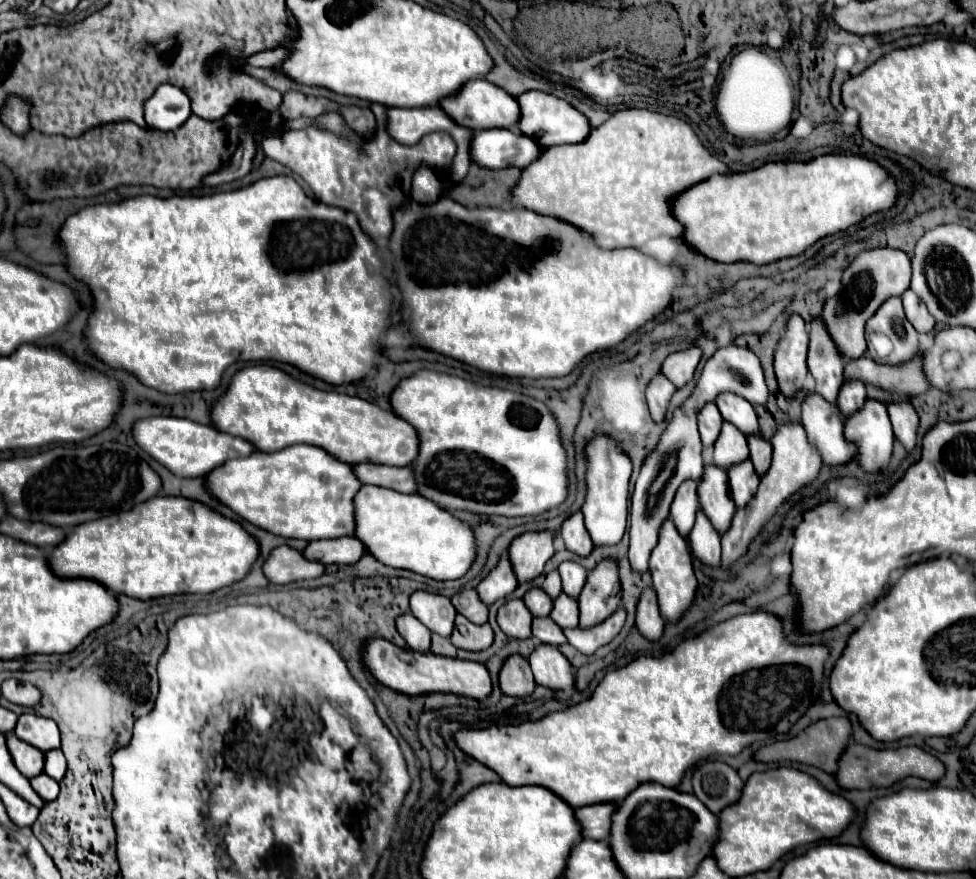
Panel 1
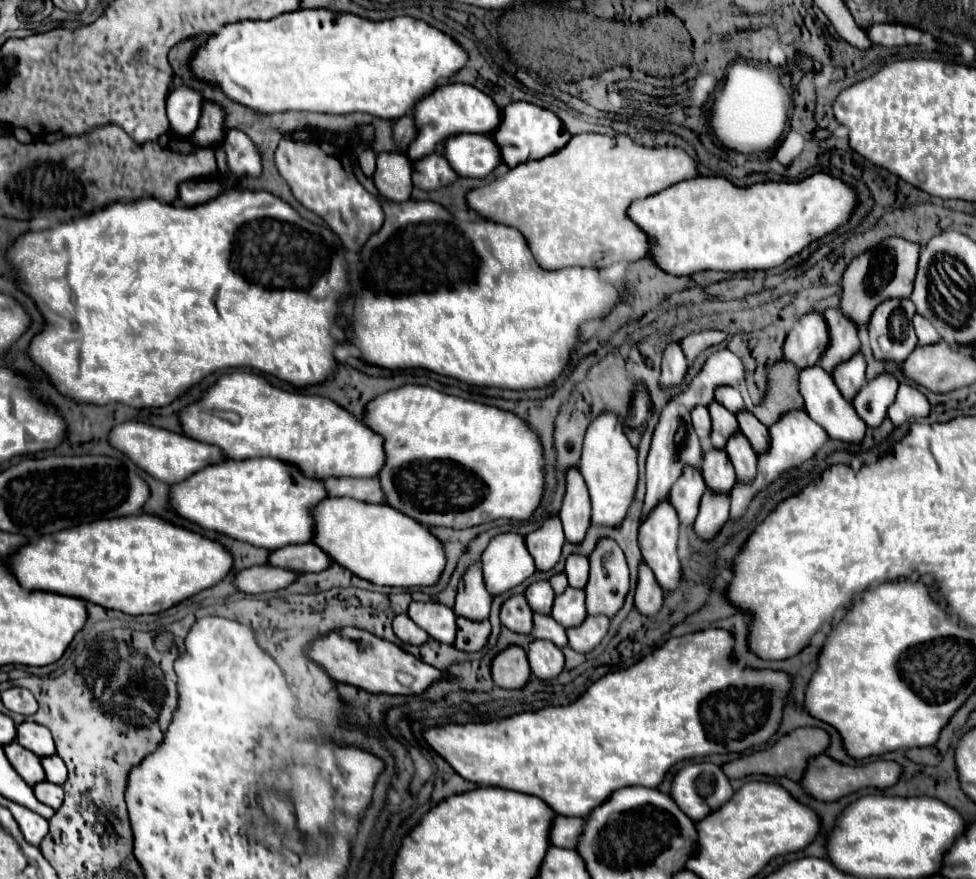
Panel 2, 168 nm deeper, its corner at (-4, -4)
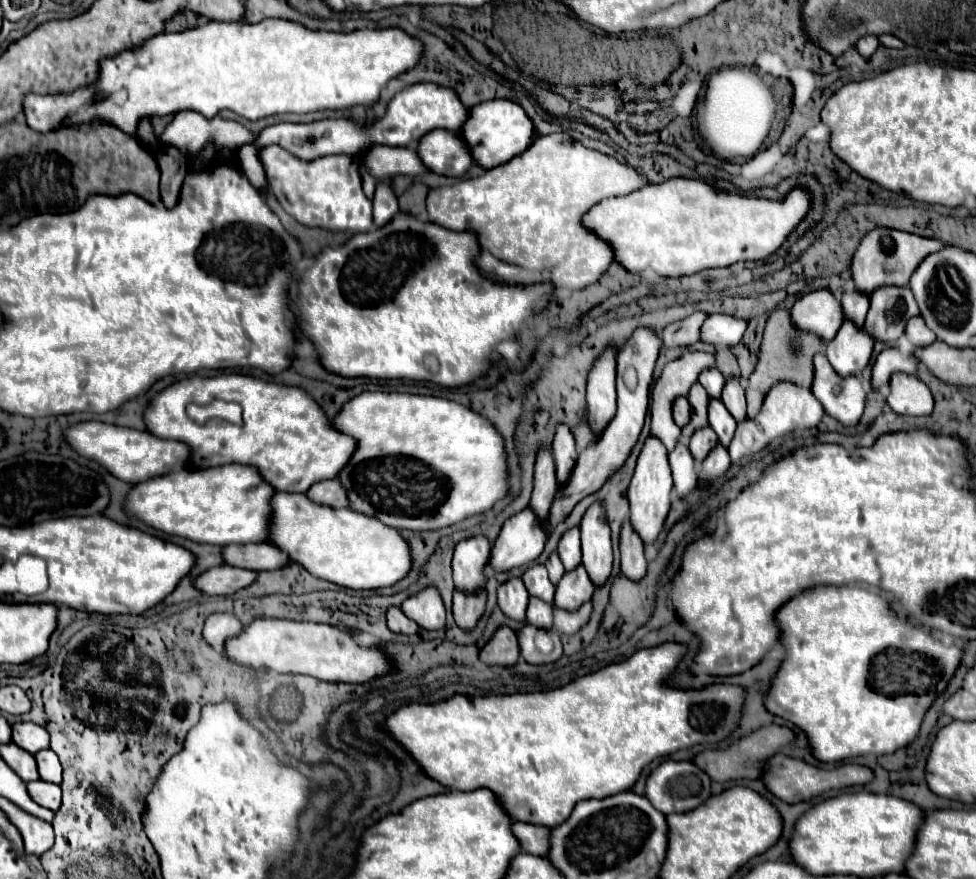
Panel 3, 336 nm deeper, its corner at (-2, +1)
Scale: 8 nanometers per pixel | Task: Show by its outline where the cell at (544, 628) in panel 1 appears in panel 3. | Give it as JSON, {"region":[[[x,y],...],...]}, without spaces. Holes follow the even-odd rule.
{"region":[[[529,597],[527,623],[541,627],[541,629],[551,629],[553,627],[553,607],[549,603],[543,603],[541,599]]]}

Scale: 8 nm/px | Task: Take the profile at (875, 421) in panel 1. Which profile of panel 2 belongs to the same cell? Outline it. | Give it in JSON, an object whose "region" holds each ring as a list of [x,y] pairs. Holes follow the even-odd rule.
{"region":[[[881,374],[875,380],[867,382],[861,392],[855,396],[853,406],[867,428],[877,428],[887,418],[887,408],[893,404],[897,394],[897,378]]]}

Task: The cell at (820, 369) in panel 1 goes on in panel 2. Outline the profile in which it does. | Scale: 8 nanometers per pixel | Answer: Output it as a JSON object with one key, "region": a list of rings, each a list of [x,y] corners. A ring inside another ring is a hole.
{"region":[[[839,308],[825,310],[823,318],[829,324],[829,348],[825,356],[821,356],[819,366],[823,366],[825,372],[833,374],[833,370],[841,362],[849,360],[853,354],[859,352],[859,338],[855,324],[851,324]]]}

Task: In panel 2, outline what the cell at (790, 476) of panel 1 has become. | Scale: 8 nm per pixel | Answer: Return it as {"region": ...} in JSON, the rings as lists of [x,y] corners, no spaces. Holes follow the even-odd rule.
{"region":[[[789,412],[789,416],[783,416],[779,422],[775,422],[769,428],[769,434],[771,434],[771,446],[769,446],[767,454],[757,460],[757,478],[755,478],[755,482],[749,484],[747,488],[735,484],[733,494],[729,494],[731,496],[731,522],[737,522],[737,520],[743,518],[743,514],[747,512],[747,508],[753,502],[755,494],[759,494],[763,488],[767,488],[777,478],[781,478],[787,470],[799,468],[805,460],[811,460],[825,446],[827,438],[829,438],[827,432],[821,426],[817,426],[805,412]]]}

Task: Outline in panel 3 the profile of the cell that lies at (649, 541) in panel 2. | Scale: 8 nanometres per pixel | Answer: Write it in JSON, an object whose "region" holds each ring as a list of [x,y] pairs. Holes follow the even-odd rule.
{"region":[[[649,435],[637,457],[637,467],[627,489],[627,499],[631,507],[631,525],[641,535],[643,543],[653,543],[659,537],[665,517],[669,513],[671,493],[673,493],[673,479],[667,461],[667,449],[663,447],[663,443],[659,443],[659,439]]]}

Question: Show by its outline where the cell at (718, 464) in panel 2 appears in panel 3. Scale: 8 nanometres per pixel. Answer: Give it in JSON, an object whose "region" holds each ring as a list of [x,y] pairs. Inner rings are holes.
{"region":[[[701,427],[699,431],[695,431],[695,435],[691,435],[689,451],[695,461],[703,461],[707,453],[715,447],[715,443],[717,443],[715,431],[711,431],[711,427]]]}

